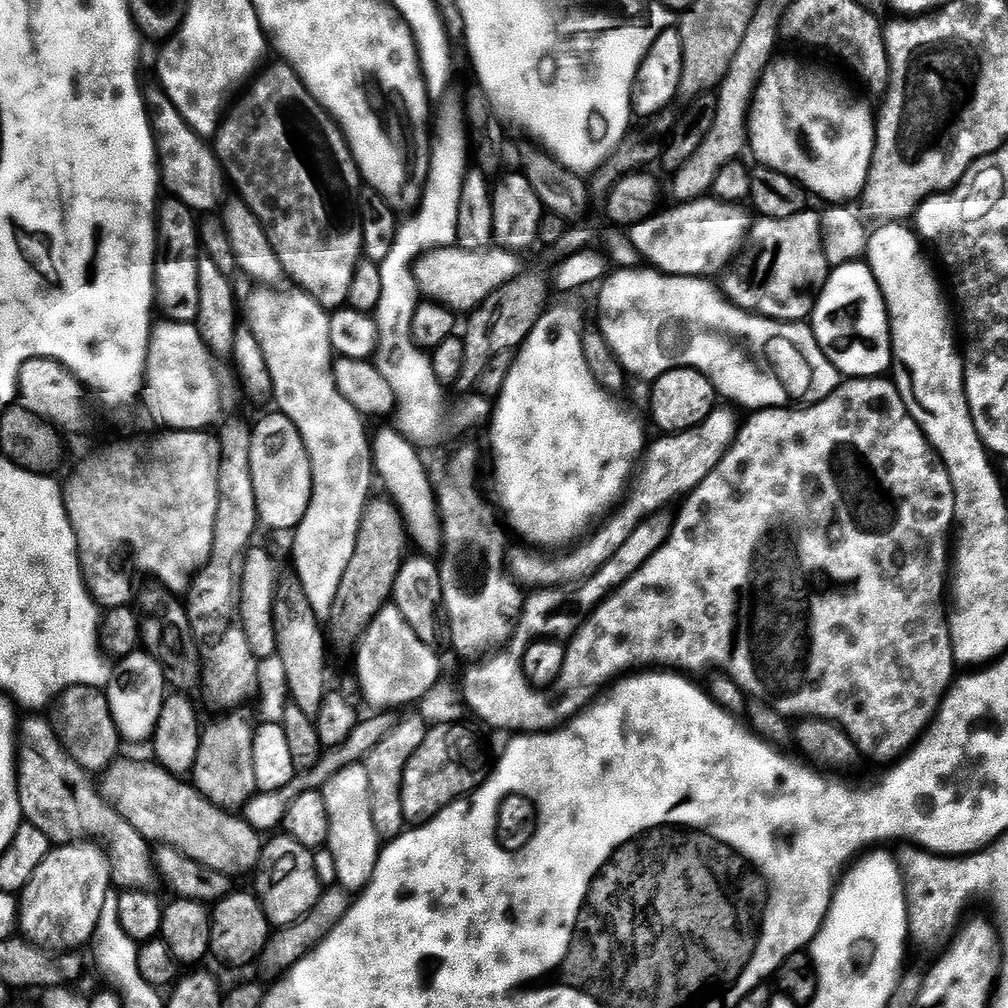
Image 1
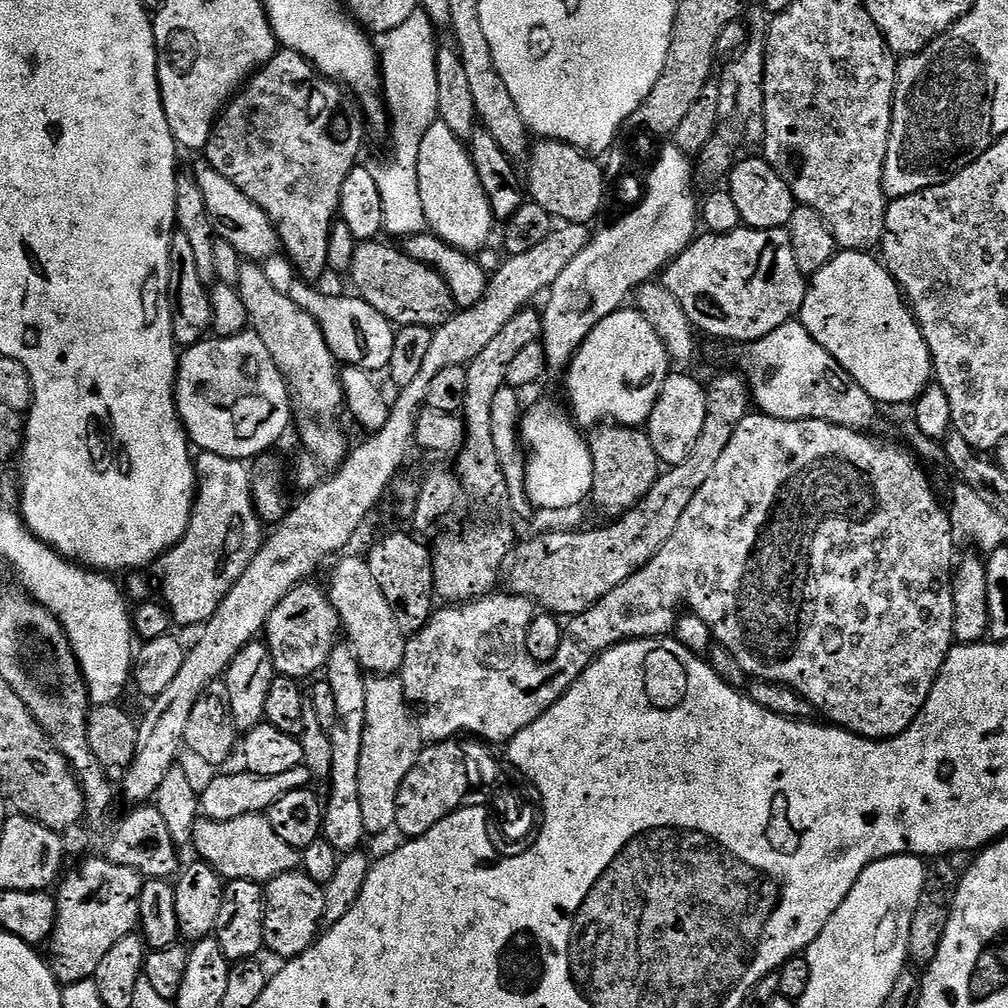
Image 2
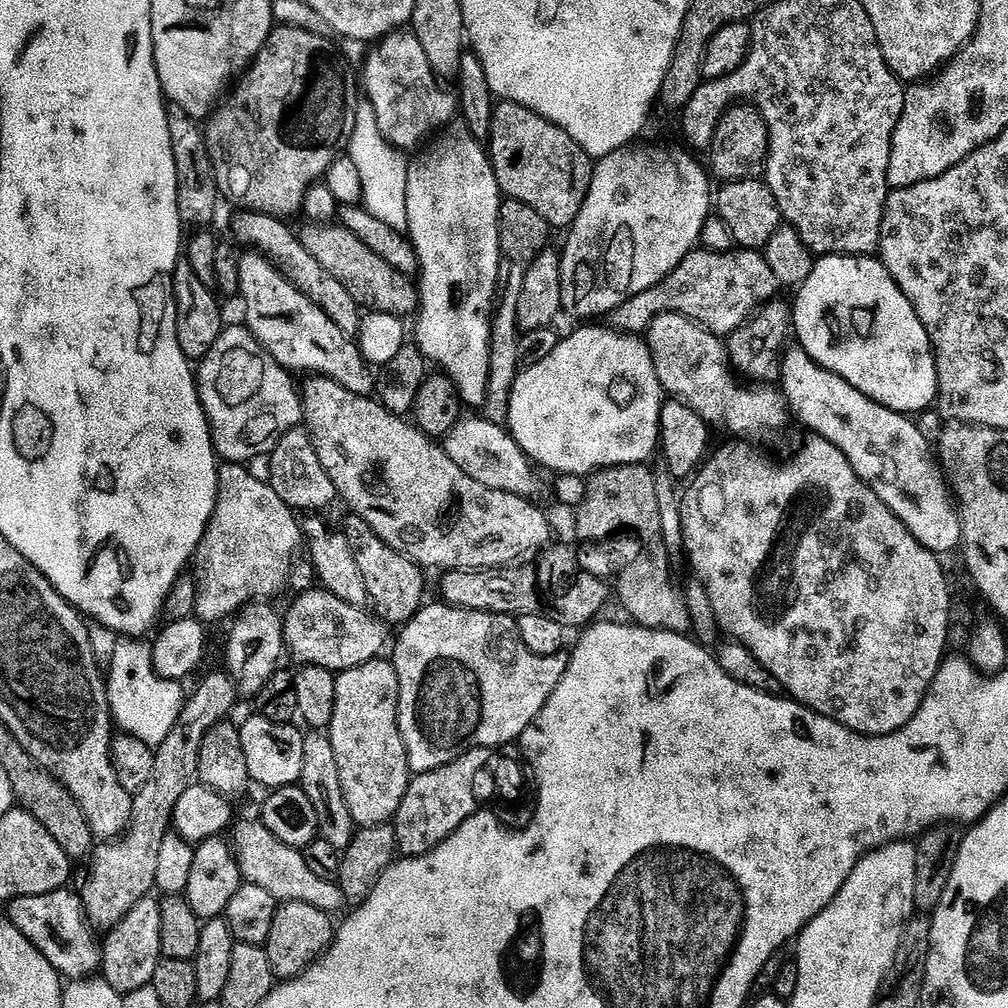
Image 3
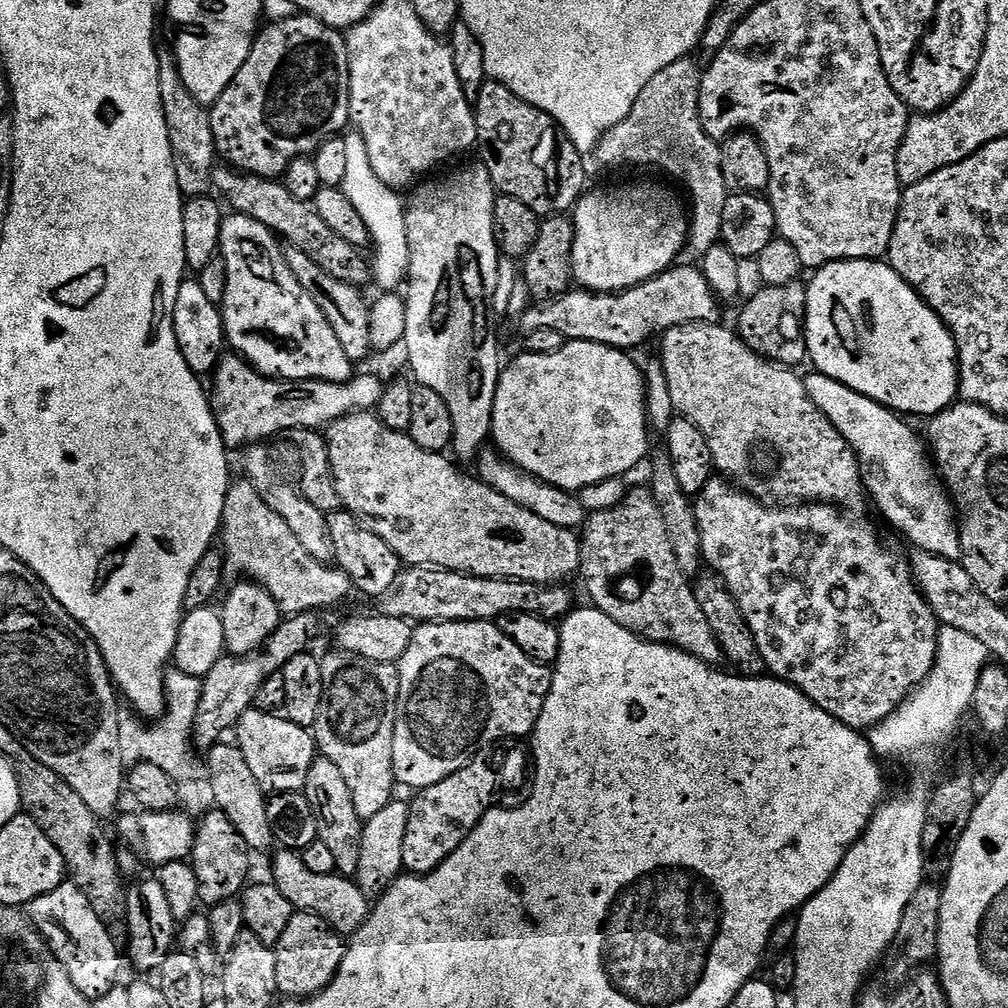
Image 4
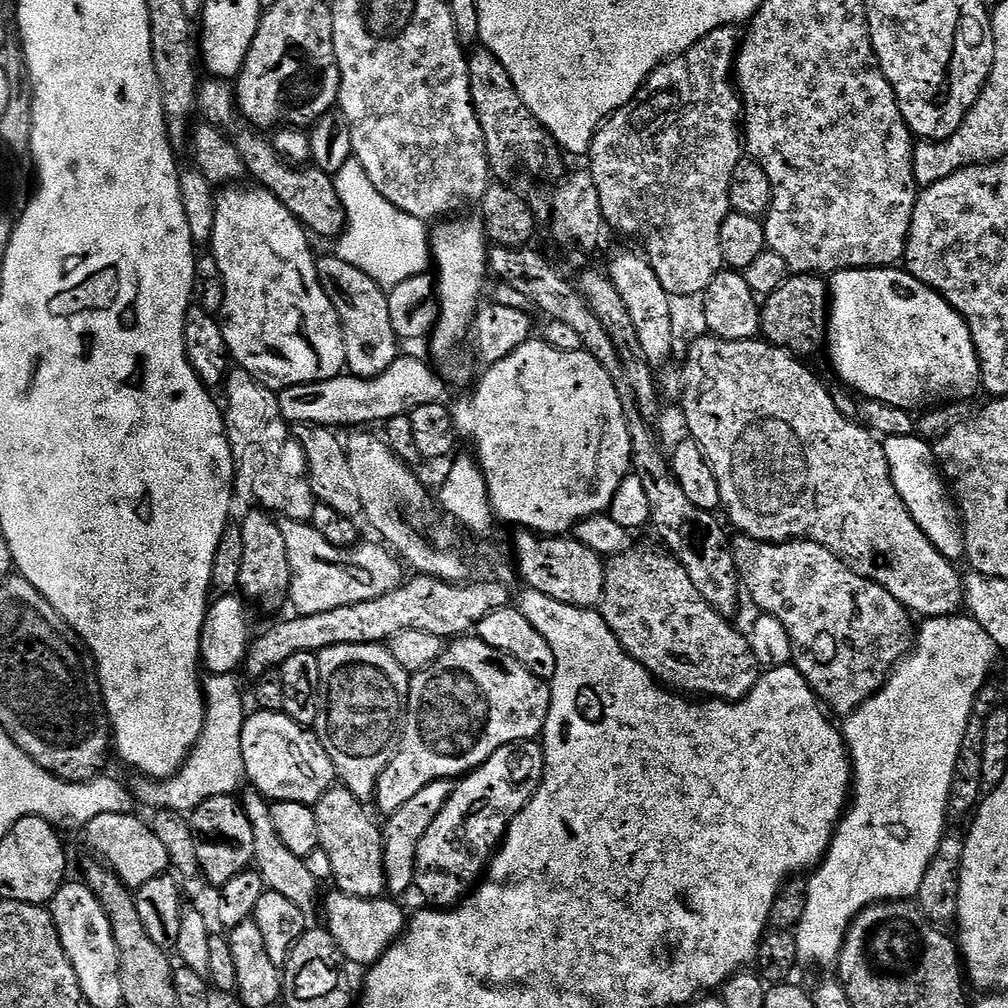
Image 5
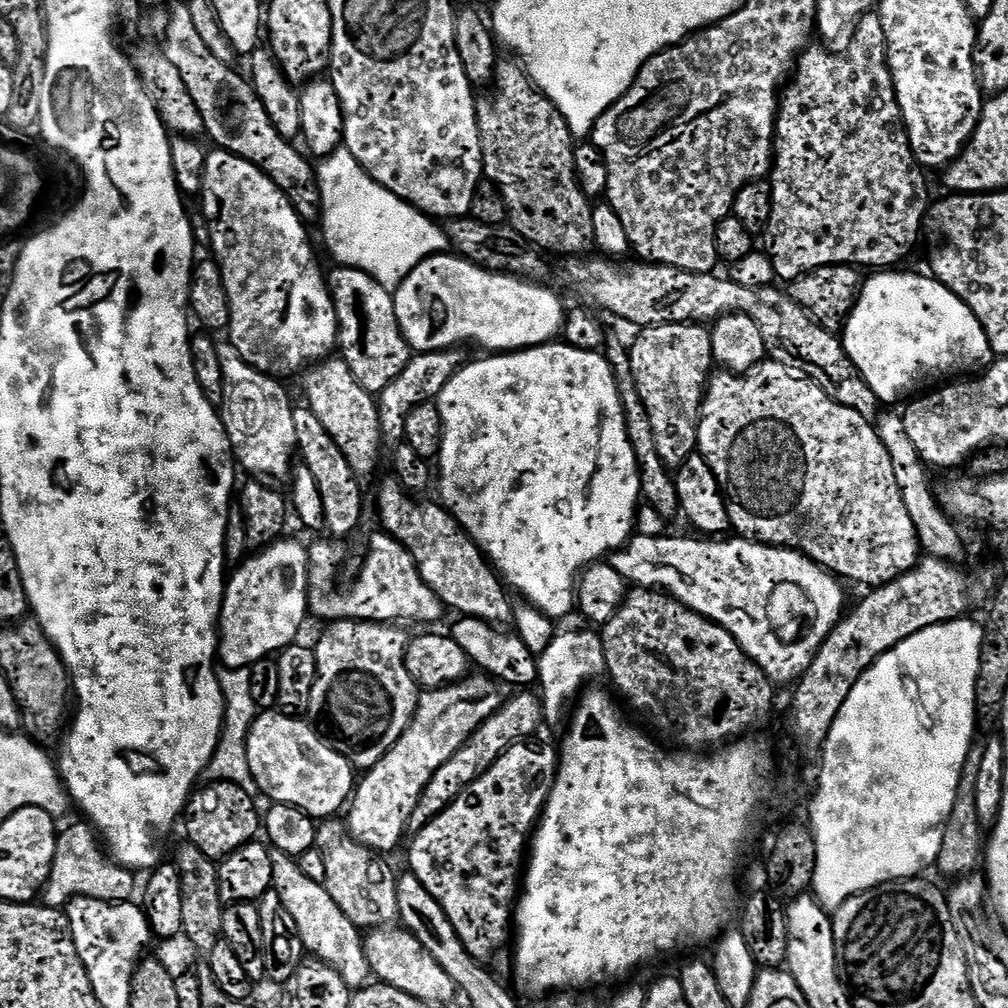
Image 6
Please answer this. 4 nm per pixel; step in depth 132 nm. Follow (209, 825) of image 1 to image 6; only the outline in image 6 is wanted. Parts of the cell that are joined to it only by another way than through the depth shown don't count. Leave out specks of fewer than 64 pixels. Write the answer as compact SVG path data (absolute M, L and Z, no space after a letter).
M403 926L371 929L364 936L364 953L369 973L379 983L394 986L415 1000L421 1000L426 1006L448 1004L458 996L458 989L450 975L430 956L418 938Z

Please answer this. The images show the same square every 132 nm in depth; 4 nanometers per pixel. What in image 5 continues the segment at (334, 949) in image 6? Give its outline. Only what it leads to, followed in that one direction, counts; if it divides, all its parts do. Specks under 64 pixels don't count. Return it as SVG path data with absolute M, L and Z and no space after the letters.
M248 790L248 793L246 792L243 793L242 803L246 818L250 818L250 826L254 829L255 871L259 872L261 878L264 879L264 886L267 891L283 894L285 898L290 898L290 902L294 902L294 906L298 906L298 910L302 910L305 914L312 914L315 908L317 911L318 901L322 896L322 891L320 892L320 888L322 888L321 881L316 880L306 870L304 857L293 854L282 843L282 838L278 838L274 821L270 818L272 804L255 790Z

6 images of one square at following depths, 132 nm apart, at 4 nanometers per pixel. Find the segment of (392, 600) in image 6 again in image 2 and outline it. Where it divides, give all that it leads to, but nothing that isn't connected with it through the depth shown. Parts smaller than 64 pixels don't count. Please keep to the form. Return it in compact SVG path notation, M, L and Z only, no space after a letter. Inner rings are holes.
M200 452L195 457L196 501L192 504L192 517L184 537L173 548L169 548L154 565L156 588L159 599L166 605L173 621L188 628L191 624L203 626L218 610L219 604L242 577L243 572L258 554L266 539L266 528L252 501L252 477L245 461L222 458L222 454ZM236 548L236 568L220 568L232 556Z

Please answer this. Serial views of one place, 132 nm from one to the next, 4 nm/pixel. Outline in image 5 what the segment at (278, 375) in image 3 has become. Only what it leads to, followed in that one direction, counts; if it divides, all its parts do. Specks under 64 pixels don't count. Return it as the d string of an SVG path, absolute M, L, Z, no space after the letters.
M397 355L396 360L382 374L367 380L361 376L341 374L313 384L299 384L279 393L280 409L289 425L321 424L335 429L336 424L376 426L395 416L406 416L418 406L438 404L445 399L443 379L424 360L416 356Z

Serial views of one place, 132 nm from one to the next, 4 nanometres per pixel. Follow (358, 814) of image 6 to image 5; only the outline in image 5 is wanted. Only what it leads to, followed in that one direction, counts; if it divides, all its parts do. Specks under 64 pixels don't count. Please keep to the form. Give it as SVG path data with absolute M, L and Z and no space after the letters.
M474 634L453 639L433 664L427 664L421 672L411 673L396 753L378 778L374 804L384 814L391 814L430 782L463 777L486 763L490 754L502 746L536 740L543 733L551 697L551 687L530 674L530 670L512 656L486 646L486 642Z

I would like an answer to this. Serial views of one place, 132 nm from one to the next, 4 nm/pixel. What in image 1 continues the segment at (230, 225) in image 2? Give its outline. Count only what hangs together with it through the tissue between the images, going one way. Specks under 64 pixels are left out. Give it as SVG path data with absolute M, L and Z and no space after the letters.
M153 86L147 89L148 118L152 121L152 137L156 139L156 155L160 166L162 184L173 197L197 214L212 214L225 203L224 195L230 192L224 167L216 157L213 145L178 114L178 106L170 102L164 89Z

